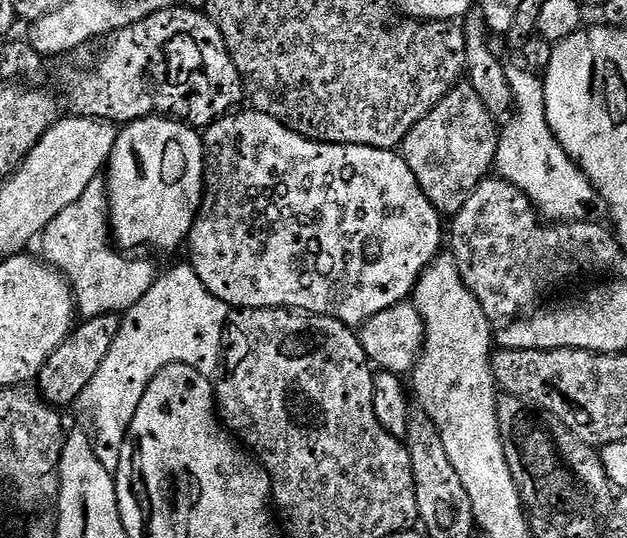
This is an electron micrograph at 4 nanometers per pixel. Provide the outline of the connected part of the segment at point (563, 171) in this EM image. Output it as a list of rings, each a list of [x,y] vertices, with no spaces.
[[[512,66],[508,68],[508,82],[514,115],[507,121],[509,124],[504,130],[502,128],[496,141],[494,168],[499,179],[526,193],[529,202],[545,221],[583,221],[584,212],[591,210],[592,203],[597,203],[598,197],[592,184],[584,177],[583,170],[562,150],[546,122],[543,79],[523,67]]]

